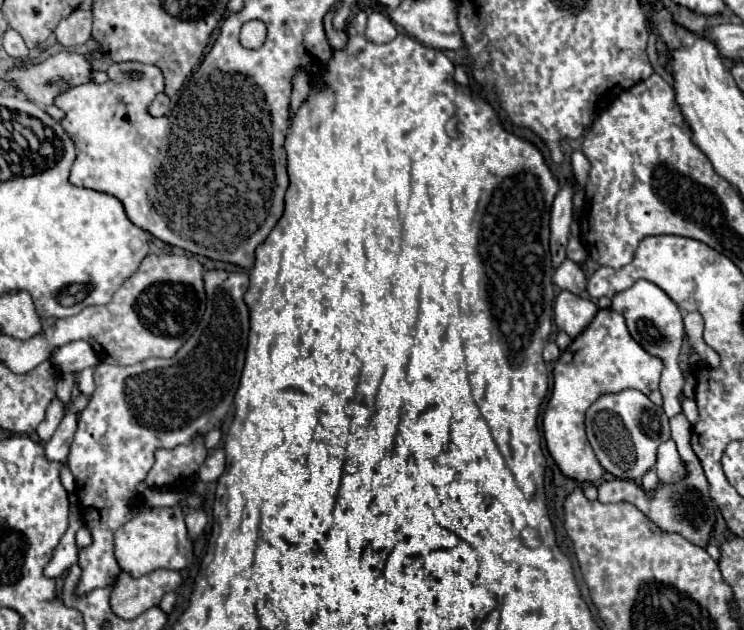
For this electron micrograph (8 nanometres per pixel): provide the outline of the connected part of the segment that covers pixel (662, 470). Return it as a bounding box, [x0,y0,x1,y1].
[656,440,684,482]

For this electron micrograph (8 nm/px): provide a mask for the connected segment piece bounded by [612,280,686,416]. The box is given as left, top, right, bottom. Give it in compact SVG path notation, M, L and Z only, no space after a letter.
M638 280L634 286L618 292L612 298L612 310L620 312L624 318L626 318L626 312L628 312L628 324L626 326L628 326L632 338L646 352L664 360L664 372L662 372L662 378L660 378L660 392L664 396L662 408L664 408L666 416L676 416L682 410L680 402L678 402L678 394L682 392L684 382L686 382L686 376L684 376L684 372L678 364L678 354L680 354L680 346L682 346L682 340L684 340L682 314L680 314L678 306L656 284L652 284L648 280Z

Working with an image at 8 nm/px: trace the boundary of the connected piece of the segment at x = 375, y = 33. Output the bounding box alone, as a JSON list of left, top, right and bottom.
[366,11,398,44]

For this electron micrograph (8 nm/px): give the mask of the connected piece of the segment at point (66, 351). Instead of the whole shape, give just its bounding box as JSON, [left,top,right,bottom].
[52,340,98,372]

